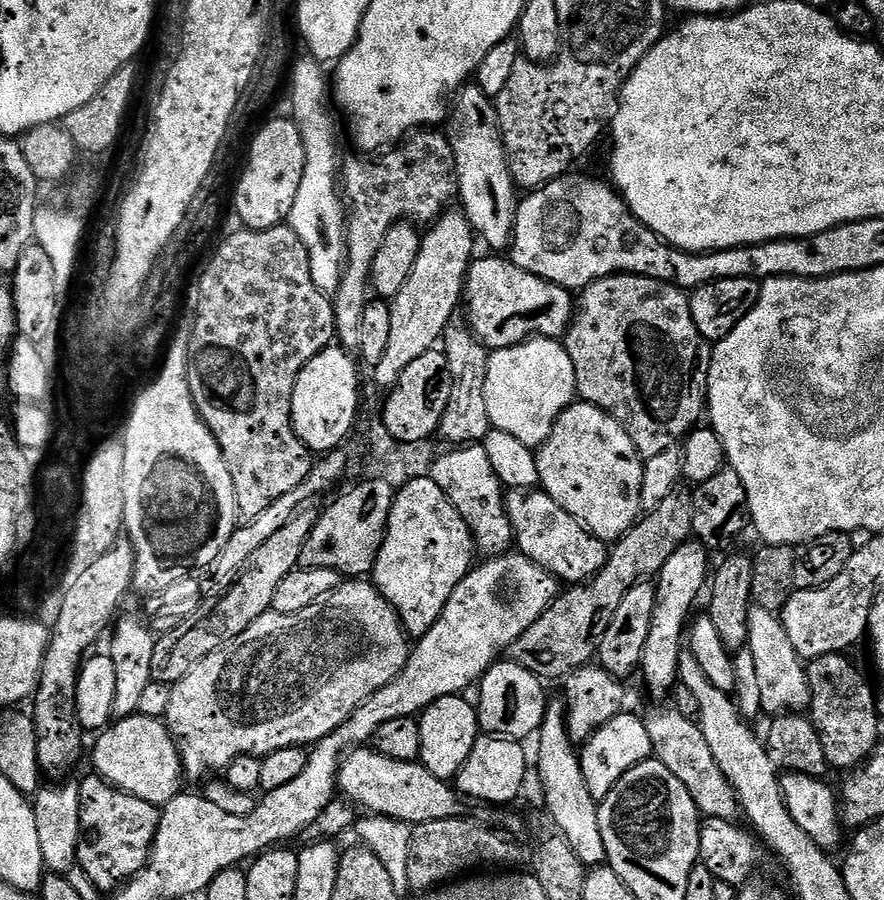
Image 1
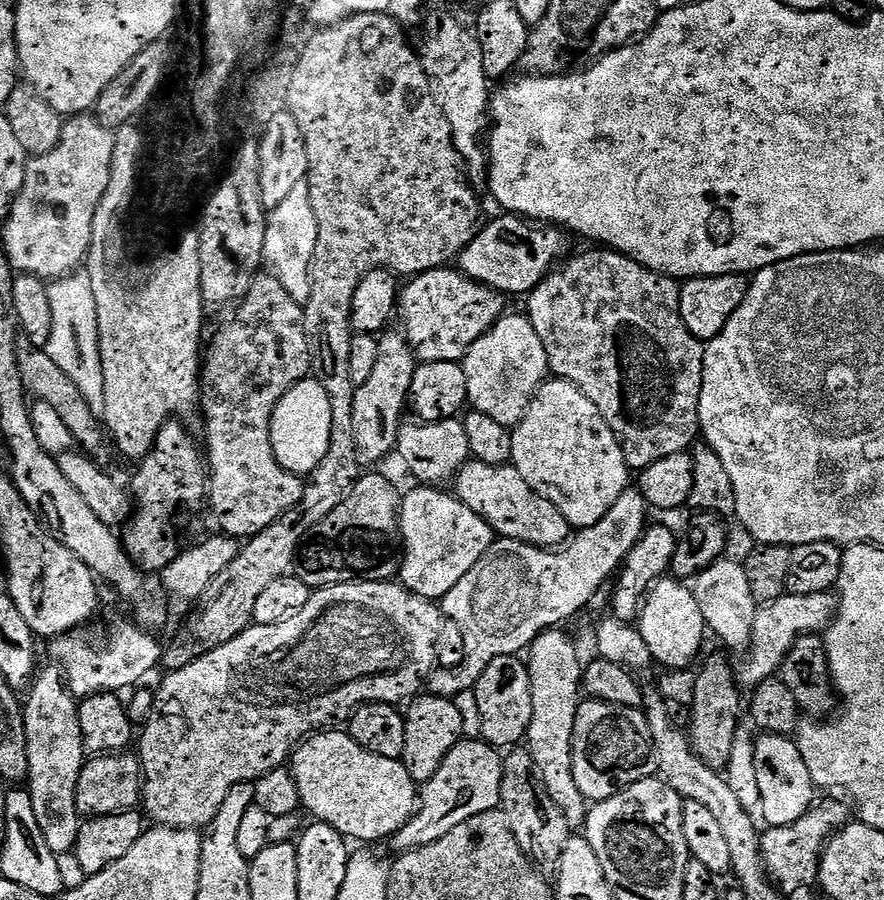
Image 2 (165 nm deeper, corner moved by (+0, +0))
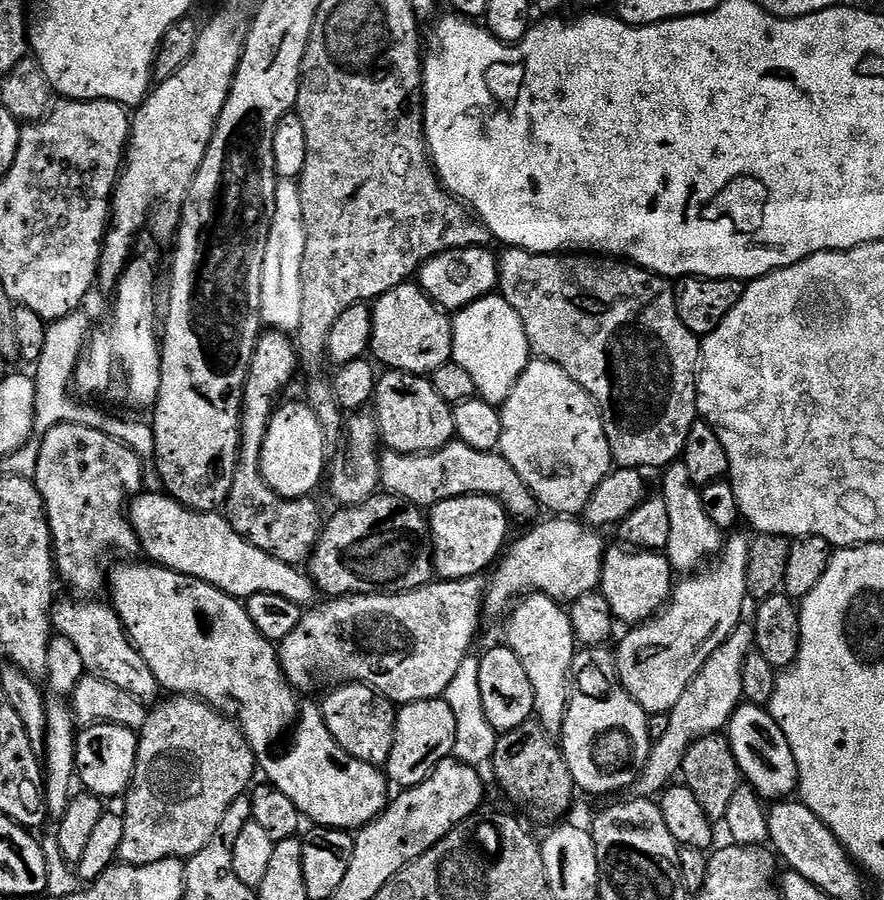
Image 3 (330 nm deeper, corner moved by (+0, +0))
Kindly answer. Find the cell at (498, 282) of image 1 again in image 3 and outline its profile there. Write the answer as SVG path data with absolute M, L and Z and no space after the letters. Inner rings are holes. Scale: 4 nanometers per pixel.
M409 282L400 284L394 290L390 290L386 294L376 297L374 303L371 305L372 310L372 342L370 345L370 356L377 365L383 366L385 369L393 372L409 372L415 376L428 376L434 370L438 370L438 366L449 363L452 359L452 322L453 317L449 315L445 309L441 308L439 304L434 303L424 291L420 289L419 283Z

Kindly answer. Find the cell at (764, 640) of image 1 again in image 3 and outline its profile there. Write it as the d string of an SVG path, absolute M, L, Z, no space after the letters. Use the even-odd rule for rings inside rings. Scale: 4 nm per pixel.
M682 462L668 465L663 469L662 476L662 495L666 502L666 510L670 510L670 542L666 555L677 573L691 574L723 549L726 536L721 528L714 526L710 514L702 507L700 488L694 482L690 482L690 474Z

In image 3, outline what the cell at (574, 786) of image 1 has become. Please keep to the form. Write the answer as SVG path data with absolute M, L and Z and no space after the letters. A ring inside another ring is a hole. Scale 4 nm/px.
M529 594L511 609L507 617L506 644L514 650L514 654L518 654L518 662L522 662L522 667L530 678L530 686L534 686L535 719L547 732L553 734L559 733L564 726L572 663L578 651L572 617L560 608L563 607L548 596Z

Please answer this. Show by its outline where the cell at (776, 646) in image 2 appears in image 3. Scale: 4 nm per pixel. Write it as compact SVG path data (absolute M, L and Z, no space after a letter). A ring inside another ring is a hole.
M742 622L734 630L734 634L730 634L730 638L726 638L726 642L722 642L718 650L714 650L714 654L710 654L706 666L702 666L702 670L693 678L690 686L686 686L686 694L678 698L678 702L668 713L670 727L662 738L654 741L644 772L634 785L637 797L659 797L660 793L675 781L672 780L675 776L677 779L678 773L683 769L684 755L688 752L689 746L695 740L701 740L703 736L715 736L727 729L728 723L732 721L732 715L744 700L742 670L746 658L753 650L753 625Z

